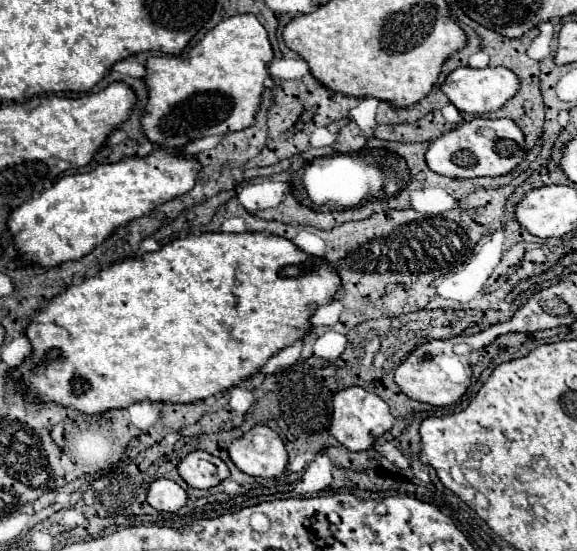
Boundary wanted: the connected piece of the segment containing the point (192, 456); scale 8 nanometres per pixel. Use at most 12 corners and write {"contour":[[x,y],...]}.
{"contour":[[206,451],[188,453],[178,473],[190,487],[210,489],[230,475]]}

